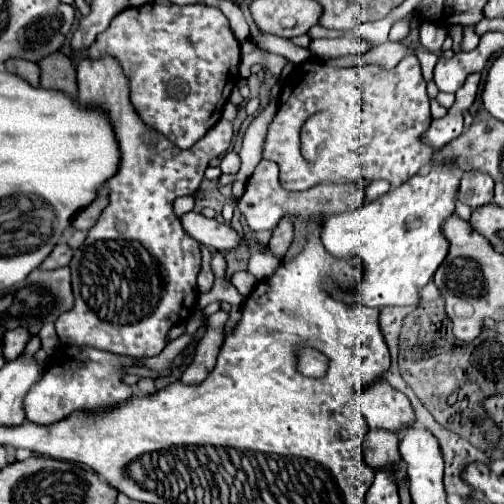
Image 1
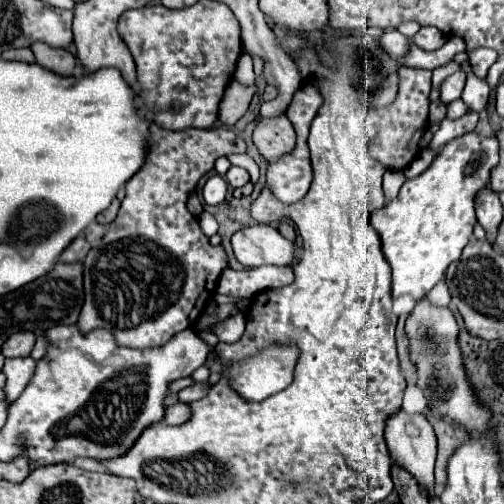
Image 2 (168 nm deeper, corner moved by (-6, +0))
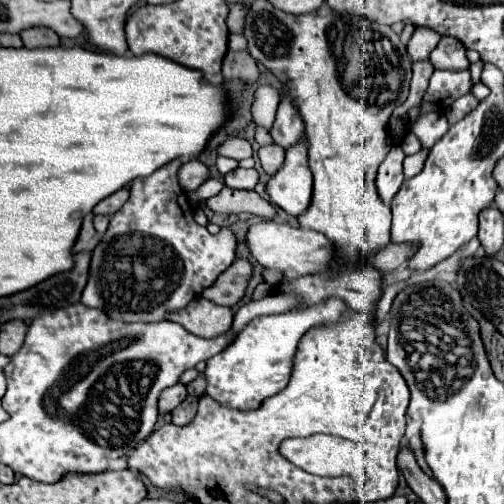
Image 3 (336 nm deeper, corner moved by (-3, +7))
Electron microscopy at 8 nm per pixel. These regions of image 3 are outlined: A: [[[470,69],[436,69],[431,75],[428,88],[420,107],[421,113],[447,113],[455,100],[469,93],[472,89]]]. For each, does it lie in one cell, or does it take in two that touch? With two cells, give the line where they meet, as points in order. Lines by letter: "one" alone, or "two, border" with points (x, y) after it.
A: one

